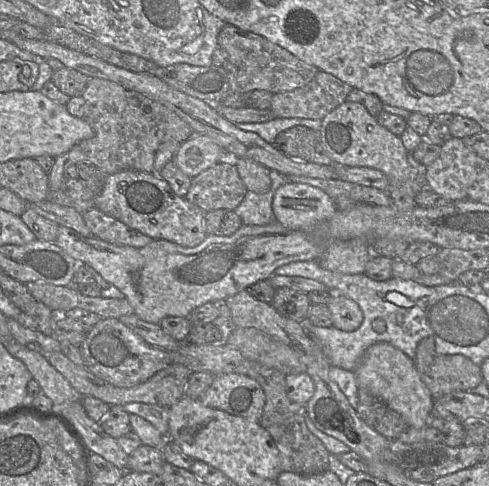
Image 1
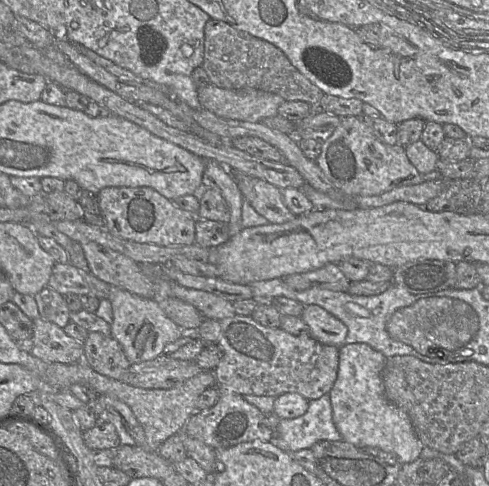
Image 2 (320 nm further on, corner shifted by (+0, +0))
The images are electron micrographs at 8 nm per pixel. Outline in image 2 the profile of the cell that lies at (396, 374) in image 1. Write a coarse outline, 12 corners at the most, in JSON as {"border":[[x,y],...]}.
{"border":[[365,343],[339,347],[329,393],[345,442],[401,464],[424,445],[385,396],[386,356]]}

